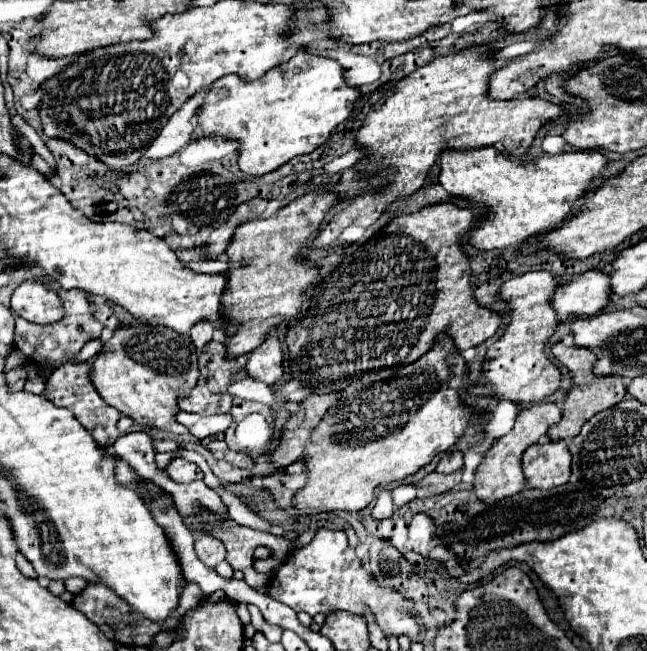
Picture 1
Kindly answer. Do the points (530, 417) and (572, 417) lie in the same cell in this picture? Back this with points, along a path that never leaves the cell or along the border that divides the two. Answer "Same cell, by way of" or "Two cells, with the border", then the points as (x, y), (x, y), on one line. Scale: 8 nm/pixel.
Two cells, with the border (547, 434), (549, 428), (552, 425), (555, 425), (557, 422), (561, 421), (561, 404)

